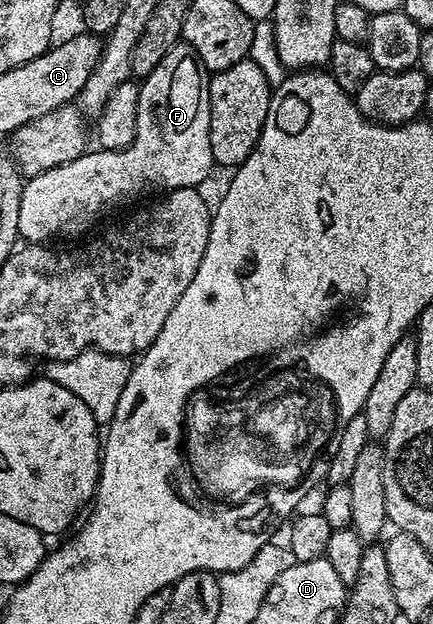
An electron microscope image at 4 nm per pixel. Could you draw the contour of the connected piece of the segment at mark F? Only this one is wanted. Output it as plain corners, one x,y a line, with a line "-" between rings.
184,42
171,46
167,58
139,85
138,128
129,145
113,151
86,150
75,162
26,179
17,231
22,241
43,244
64,241
64,236
81,236
105,208
137,200
148,192
197,188
212,174
209,86
192,46

